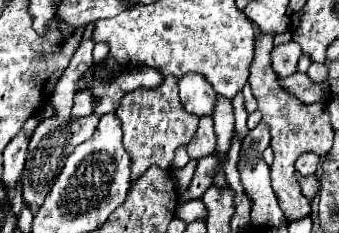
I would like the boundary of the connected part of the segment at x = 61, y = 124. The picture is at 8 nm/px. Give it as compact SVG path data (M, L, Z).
M93 24L85 26L81 44L73 52L73 58L71 58L69 66L63 70L61 78L55 84L53 94L49 96L49 104L53 106L53 116L41 120L39 126L35 128L31 140L29 140L29 150L27 150L27 158L25 158L25 168L23 168L21 182L23 182L23 200L33 210L37 210L41 206L41 202L45 200L45 194L49 192L49 186L53 184L53 178L61 172L61 166L65 164L65 158L75 150L75 146L79 146L81 142L89 140L93 136L95 126L97 126L97 118L99 118L97 112L91 114L91 116L87 116L87 118L75 118L71 114L77 80L81 78L81 72L87 72L89 64L93 64L93 58L91 58L91 52L93 52L91 32L93 32Z

